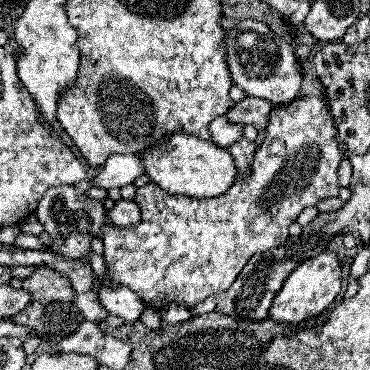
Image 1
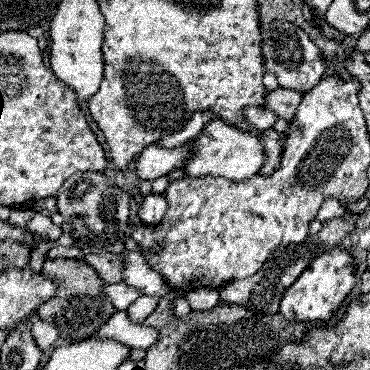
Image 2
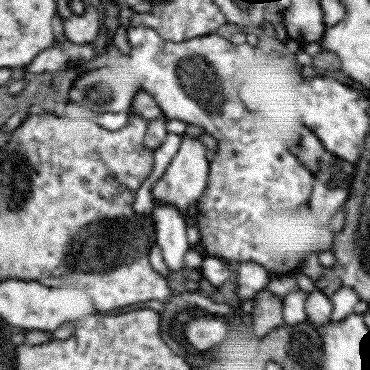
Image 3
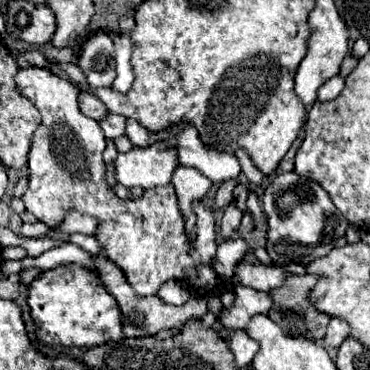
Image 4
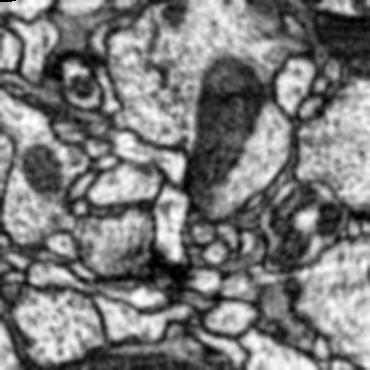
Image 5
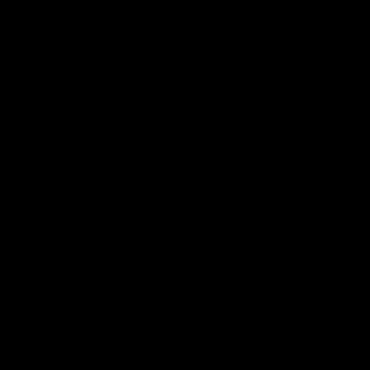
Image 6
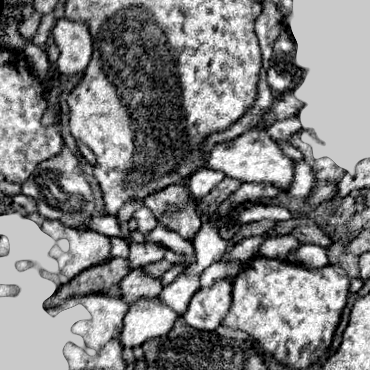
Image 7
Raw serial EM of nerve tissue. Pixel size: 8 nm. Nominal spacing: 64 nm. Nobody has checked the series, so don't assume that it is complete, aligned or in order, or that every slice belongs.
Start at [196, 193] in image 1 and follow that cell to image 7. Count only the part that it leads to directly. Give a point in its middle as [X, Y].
[252, 158]

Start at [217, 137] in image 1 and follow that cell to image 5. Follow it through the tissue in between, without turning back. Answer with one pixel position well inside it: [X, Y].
[96, 147]

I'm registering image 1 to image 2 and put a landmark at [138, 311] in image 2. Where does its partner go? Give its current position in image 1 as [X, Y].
[115, 324]

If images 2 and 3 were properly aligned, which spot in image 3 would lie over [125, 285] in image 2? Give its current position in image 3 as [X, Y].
[286, 313]

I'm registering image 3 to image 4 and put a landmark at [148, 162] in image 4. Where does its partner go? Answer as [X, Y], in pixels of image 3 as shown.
[182, 168]

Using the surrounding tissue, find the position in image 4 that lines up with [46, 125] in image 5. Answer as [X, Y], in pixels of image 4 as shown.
[69, 99]

